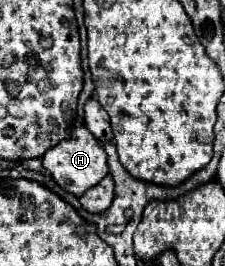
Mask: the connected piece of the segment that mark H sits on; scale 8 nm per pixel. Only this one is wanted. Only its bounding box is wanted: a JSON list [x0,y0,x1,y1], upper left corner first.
[42,125,108,197]

